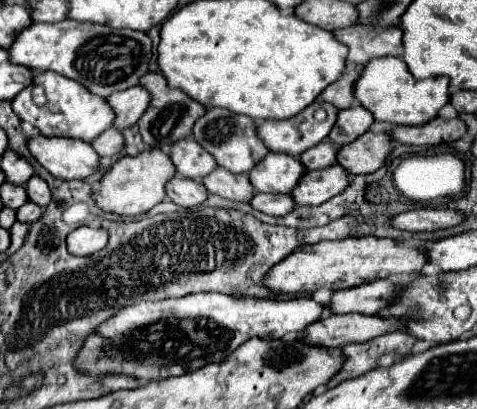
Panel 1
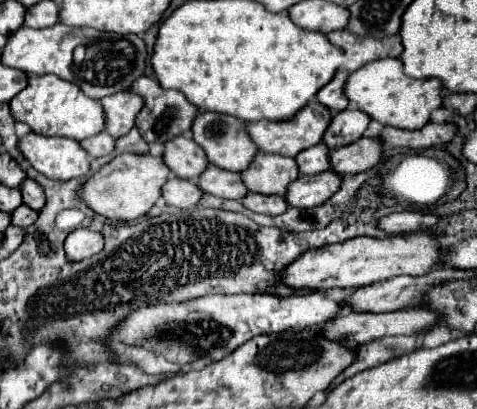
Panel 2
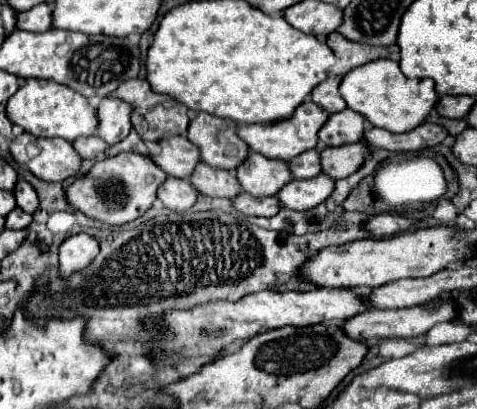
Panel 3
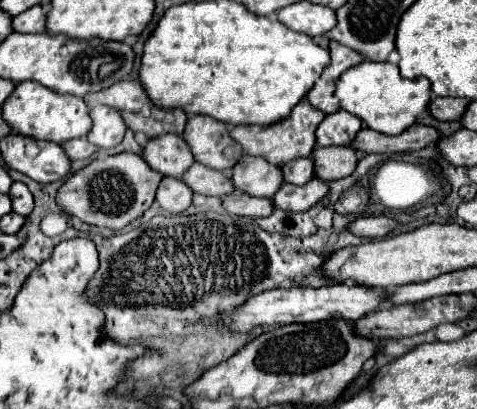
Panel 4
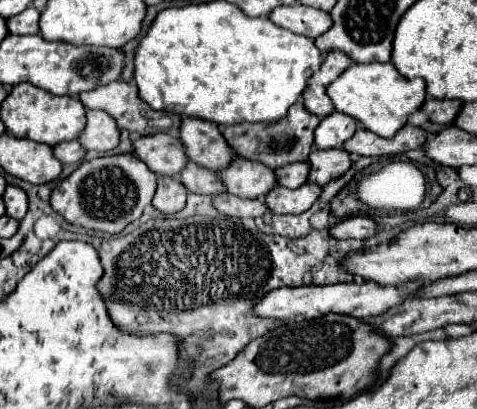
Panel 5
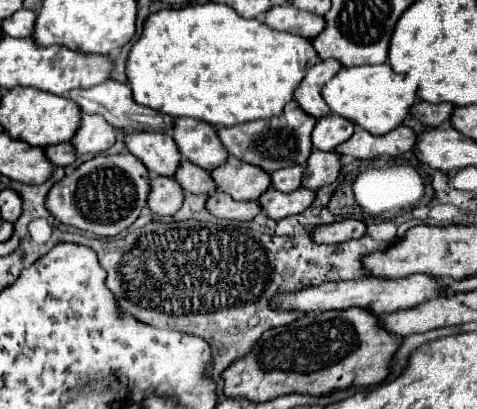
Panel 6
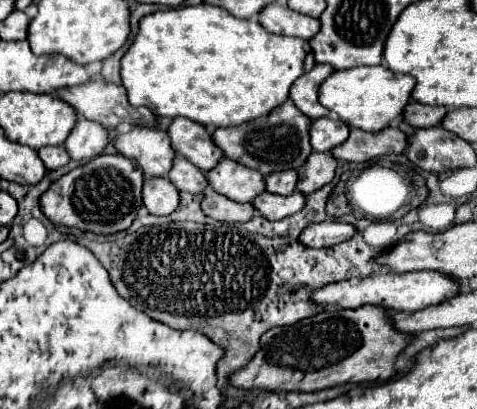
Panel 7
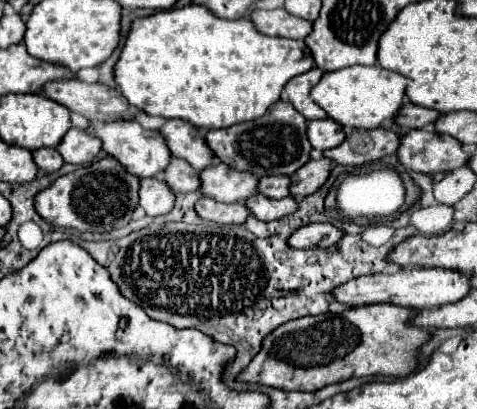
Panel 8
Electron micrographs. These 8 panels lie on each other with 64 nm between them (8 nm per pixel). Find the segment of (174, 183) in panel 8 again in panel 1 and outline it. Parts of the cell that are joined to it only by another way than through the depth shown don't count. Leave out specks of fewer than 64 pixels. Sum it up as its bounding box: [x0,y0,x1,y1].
[204,168,256,202]

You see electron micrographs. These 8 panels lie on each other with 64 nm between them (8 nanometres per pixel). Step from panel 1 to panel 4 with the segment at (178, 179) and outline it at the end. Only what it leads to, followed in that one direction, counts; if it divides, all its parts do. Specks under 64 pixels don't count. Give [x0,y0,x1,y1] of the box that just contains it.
[156,178,194,214]

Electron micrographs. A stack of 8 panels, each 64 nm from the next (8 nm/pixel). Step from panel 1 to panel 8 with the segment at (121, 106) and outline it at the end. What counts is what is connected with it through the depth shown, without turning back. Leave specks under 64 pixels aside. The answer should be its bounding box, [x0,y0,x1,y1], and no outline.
[58,128,100,164]

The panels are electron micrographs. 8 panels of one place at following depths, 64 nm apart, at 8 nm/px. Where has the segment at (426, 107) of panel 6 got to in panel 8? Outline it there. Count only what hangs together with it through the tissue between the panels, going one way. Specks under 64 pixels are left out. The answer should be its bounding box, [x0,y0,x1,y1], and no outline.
[396,104,440,128]

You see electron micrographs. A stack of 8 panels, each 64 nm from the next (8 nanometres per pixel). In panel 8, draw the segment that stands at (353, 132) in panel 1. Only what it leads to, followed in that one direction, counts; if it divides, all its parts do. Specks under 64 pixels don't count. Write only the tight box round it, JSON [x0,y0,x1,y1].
[308,118,346,152]

